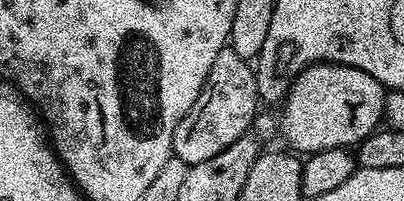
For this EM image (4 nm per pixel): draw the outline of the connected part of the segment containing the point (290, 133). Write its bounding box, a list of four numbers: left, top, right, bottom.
[280,63,387,153]

